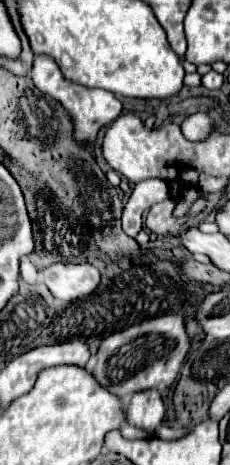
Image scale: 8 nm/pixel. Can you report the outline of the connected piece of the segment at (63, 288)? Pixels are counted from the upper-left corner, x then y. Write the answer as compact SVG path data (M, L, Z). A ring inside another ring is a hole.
M55 262L43 270L43 282L57 300L71 302L99 286L99 270L91 264Z

